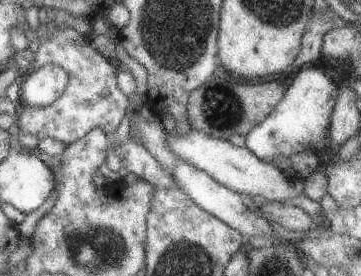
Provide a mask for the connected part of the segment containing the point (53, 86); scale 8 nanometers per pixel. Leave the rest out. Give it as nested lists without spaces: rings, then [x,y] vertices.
[[[45,65],[24,74],[20,81],[20,105],[31,111],[57,100],[69,82],[69,73],[59,65]]]

